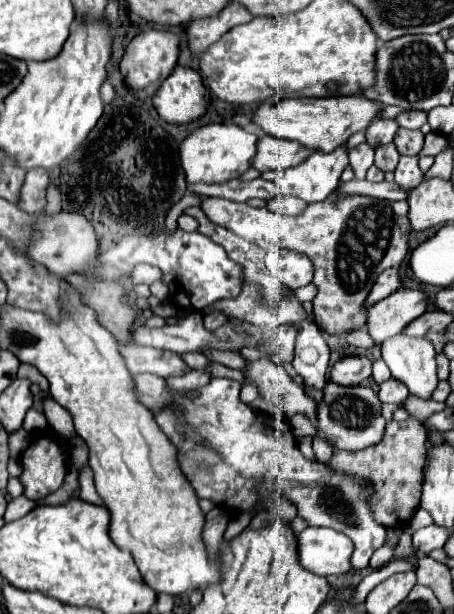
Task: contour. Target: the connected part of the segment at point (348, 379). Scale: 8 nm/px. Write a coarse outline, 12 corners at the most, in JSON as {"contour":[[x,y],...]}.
{"contour":[[346,356],[332,368],[330,380],[356,386],[372,376],[372,362]]}

